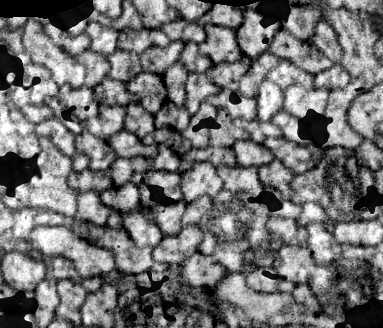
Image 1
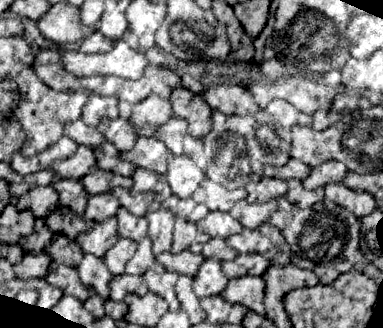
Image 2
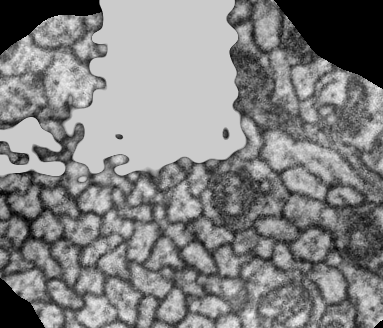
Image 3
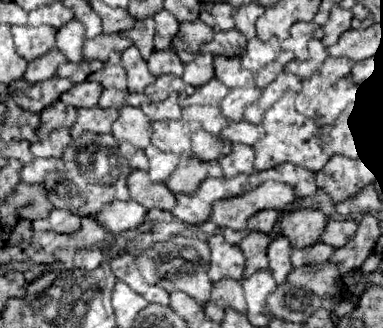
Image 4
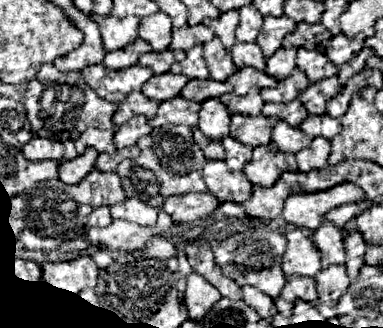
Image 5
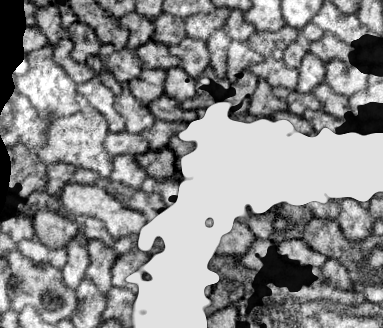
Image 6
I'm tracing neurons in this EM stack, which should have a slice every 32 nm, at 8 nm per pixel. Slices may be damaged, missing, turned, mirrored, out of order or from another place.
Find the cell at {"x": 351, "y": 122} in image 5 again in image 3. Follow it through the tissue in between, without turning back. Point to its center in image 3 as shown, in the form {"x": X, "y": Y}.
{"x": 72, "y": 86}

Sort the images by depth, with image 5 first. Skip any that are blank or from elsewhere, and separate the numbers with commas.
5, 2, 4, 1, 6, 3

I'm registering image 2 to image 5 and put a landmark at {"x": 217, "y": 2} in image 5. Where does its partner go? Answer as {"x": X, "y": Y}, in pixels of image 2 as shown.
{"x": 142, "y": 286}

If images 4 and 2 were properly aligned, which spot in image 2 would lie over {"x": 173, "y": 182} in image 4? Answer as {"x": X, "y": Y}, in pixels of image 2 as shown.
{"x": 166, "y": 110}

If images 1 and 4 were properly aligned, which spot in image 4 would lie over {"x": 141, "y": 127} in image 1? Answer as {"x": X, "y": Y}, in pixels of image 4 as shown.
{"x": 196, "y": 77}

